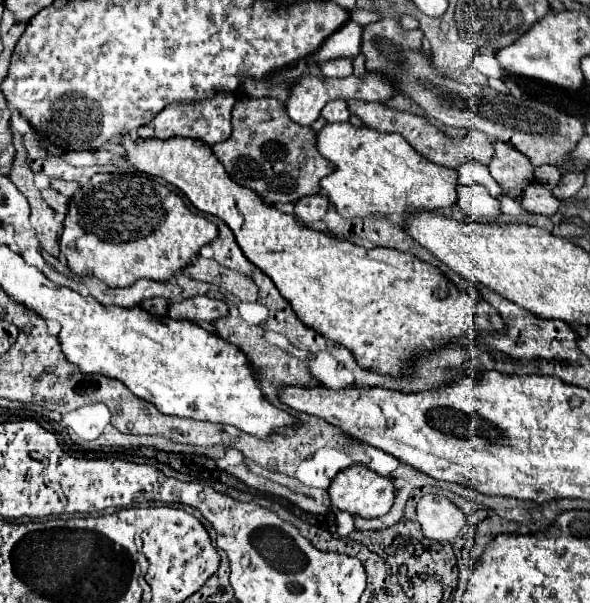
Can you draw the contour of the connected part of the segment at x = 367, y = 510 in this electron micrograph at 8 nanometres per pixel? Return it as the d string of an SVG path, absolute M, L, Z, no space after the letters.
M350 465L348 469L340 471L328 487L330 507L338 511L348 511L350 515L358 515L362 519L374 519L388 513L394 501L394 485L392 479L382 477L368 469L366 465Z

